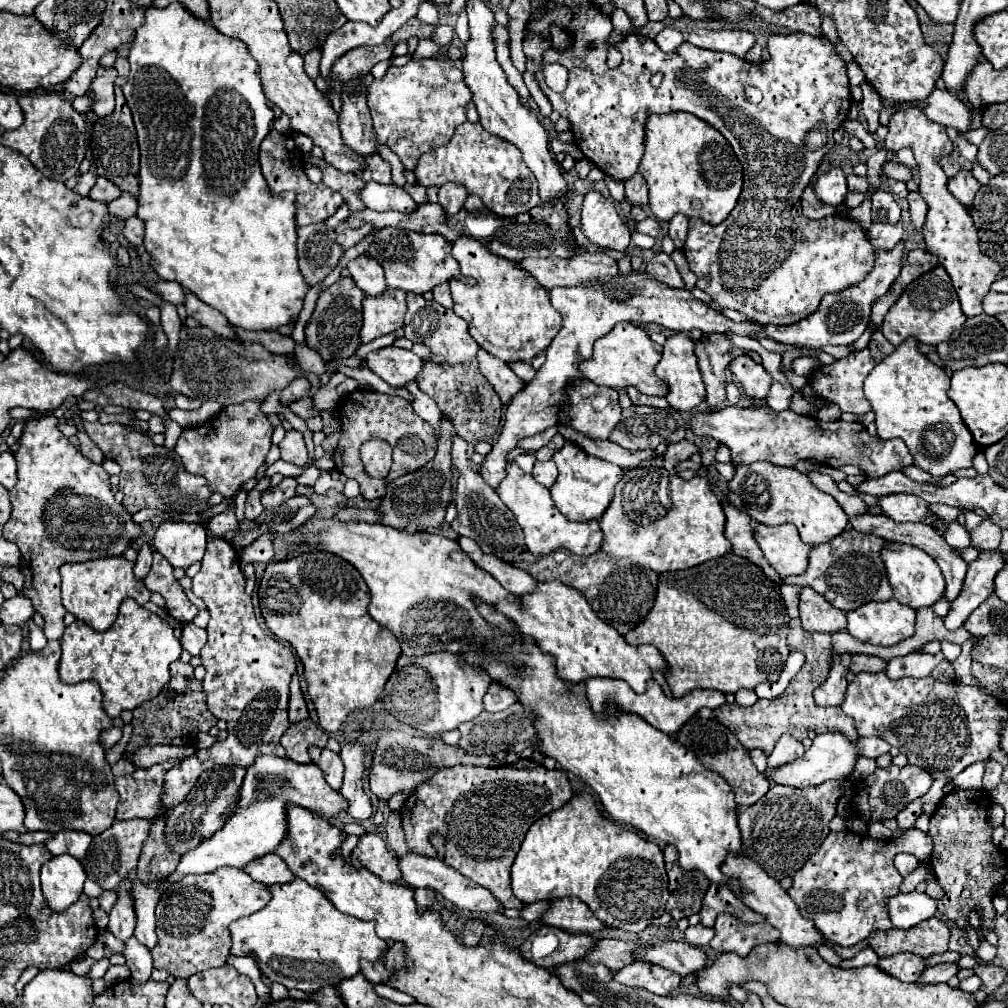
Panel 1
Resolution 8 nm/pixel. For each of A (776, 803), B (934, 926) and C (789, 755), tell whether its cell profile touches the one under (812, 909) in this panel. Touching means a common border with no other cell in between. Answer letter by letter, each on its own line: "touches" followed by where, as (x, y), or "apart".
A: touches (812, 854)
B: touches (879, 930)
C: apart

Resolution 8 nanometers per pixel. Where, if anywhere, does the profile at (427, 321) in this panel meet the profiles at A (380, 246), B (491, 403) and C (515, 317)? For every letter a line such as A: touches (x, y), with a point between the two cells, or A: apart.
A: touches (414, 292)
B: touches (459, 363)
C: touches (467, 326)

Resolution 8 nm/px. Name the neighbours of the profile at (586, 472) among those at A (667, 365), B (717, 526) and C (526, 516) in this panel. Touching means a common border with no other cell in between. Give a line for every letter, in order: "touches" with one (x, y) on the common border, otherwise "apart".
A: apart
B: touches (613, 494)
C: touches (566, 515)

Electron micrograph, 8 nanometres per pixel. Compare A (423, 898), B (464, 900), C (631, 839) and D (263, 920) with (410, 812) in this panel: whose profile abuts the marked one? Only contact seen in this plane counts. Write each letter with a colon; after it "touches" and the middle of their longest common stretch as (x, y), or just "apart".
A: apart
B: touches (463, 874)
C: touches (520, 847)
D: apart

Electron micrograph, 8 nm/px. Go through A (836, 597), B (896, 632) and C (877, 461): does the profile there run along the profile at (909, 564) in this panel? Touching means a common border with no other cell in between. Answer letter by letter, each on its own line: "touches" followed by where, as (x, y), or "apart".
A: touches (885, 569)
B: touches (904, 603)
C: apart

